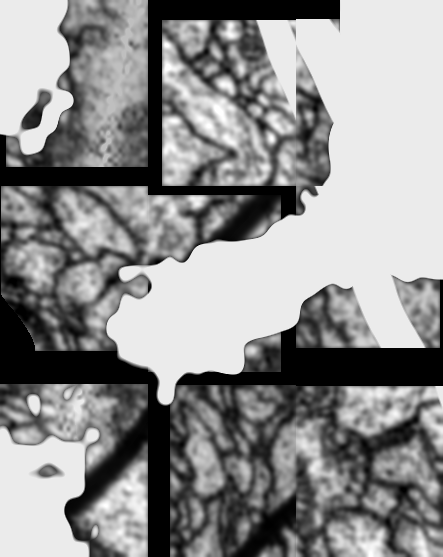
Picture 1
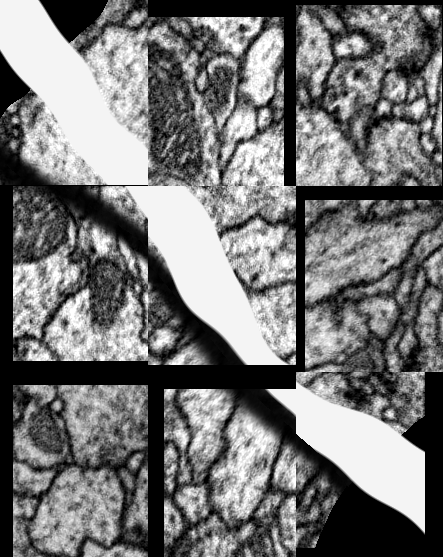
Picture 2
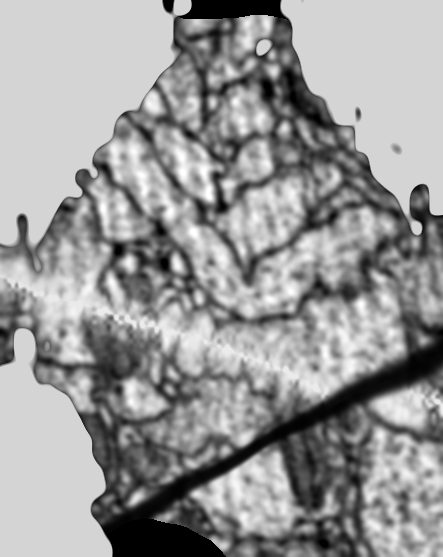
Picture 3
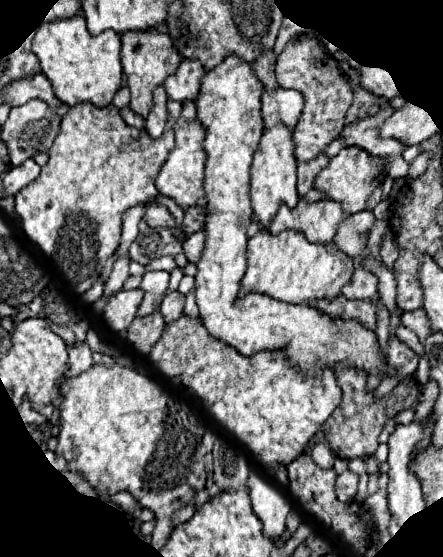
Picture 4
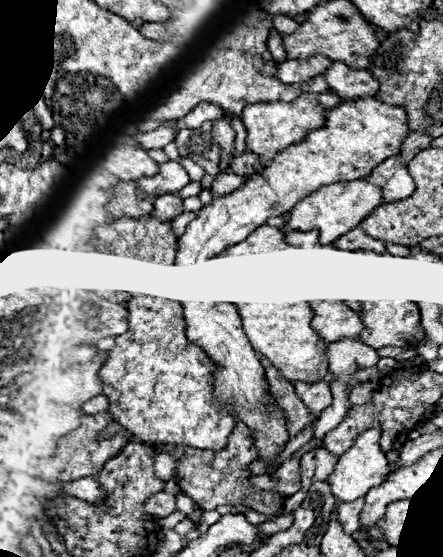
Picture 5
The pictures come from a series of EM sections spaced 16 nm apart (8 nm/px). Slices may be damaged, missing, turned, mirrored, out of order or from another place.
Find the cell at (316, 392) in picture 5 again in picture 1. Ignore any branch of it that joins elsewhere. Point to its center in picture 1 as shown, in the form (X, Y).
(248, 406)

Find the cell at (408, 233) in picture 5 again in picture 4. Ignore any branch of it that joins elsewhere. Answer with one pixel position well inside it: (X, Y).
(304, 64)

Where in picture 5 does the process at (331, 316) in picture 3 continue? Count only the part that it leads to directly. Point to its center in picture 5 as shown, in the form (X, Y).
(164, 384)

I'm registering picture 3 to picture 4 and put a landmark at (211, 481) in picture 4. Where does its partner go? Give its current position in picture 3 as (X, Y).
(347, 446)

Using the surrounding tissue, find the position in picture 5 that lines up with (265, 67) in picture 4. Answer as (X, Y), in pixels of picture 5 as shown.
(413, 145)

